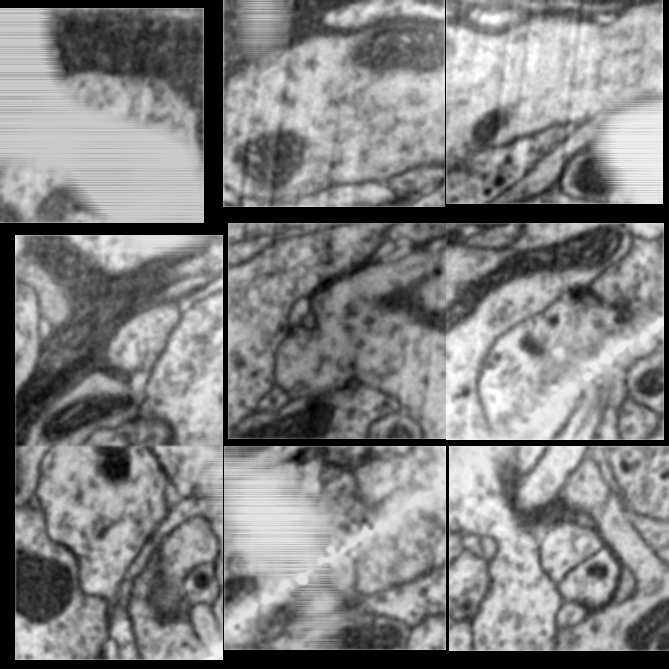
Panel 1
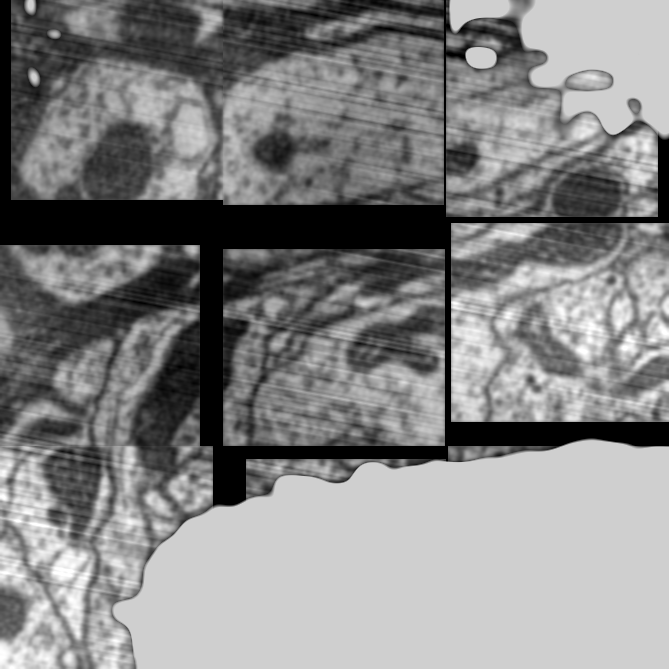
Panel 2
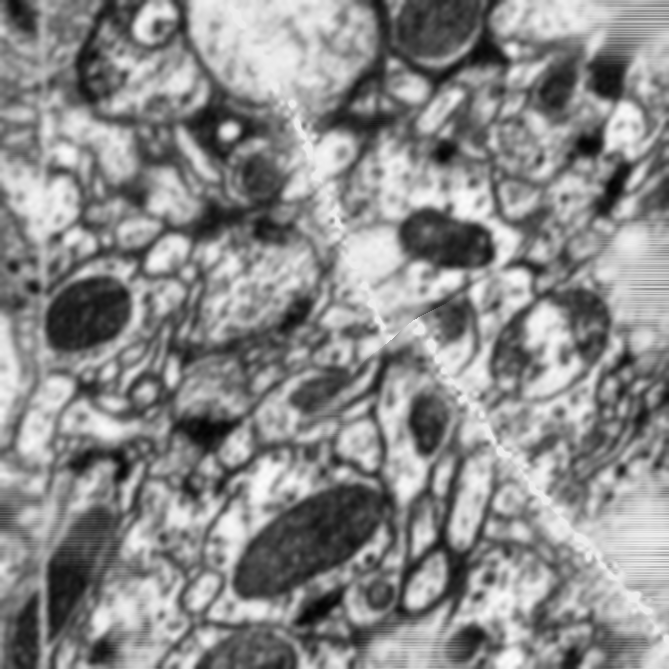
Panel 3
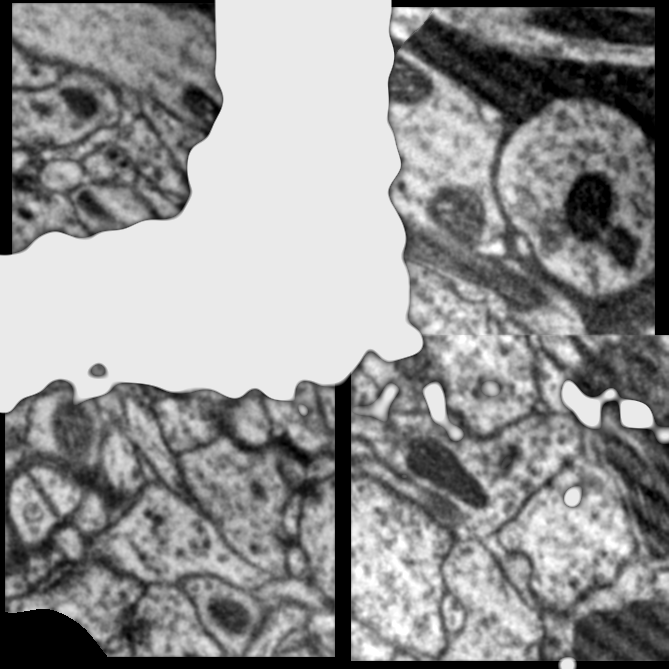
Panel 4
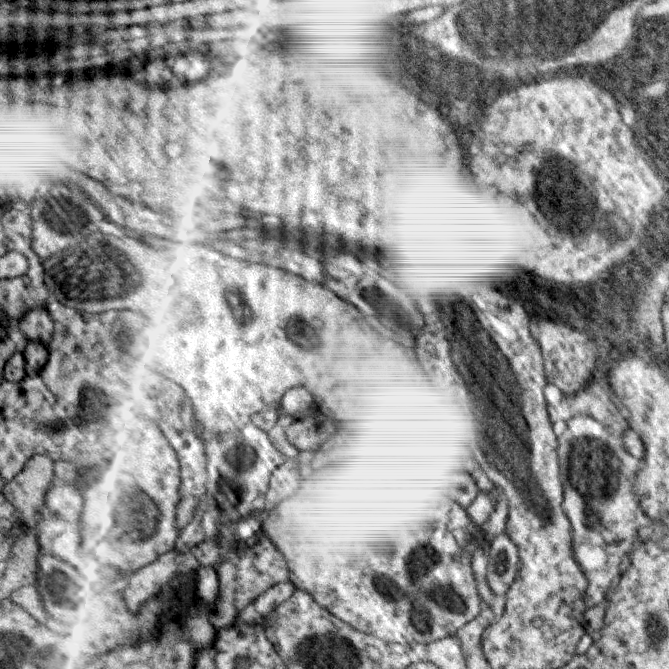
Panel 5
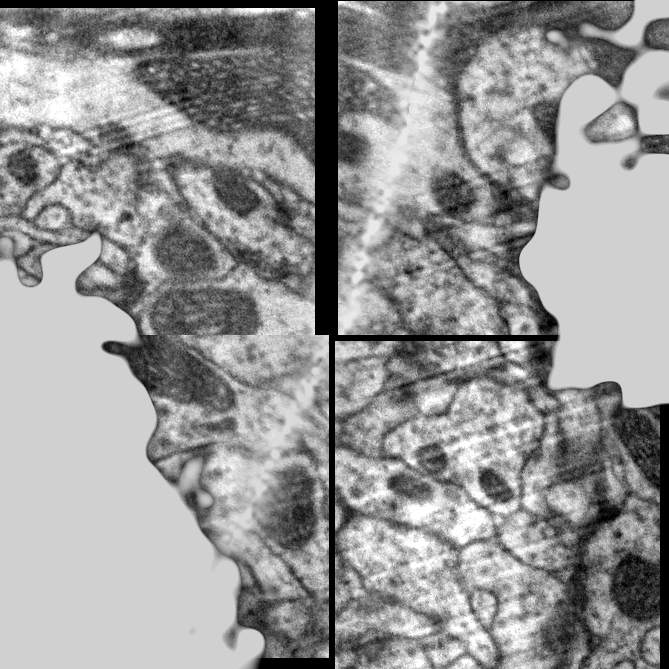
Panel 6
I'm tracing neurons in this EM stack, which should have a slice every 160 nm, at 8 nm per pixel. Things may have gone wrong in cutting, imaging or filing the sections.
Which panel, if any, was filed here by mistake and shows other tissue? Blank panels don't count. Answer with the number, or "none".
3

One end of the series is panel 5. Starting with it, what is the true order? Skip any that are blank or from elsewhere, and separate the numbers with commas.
5, 2, 1, 4, 6

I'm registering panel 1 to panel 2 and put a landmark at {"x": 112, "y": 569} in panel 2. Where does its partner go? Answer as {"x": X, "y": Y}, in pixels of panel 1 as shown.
{"x": 146, "y": 555}

